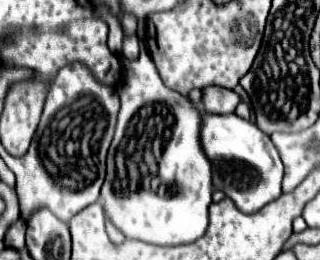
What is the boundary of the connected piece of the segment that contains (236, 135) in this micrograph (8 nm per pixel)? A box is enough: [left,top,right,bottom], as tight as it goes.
[200,114,284,214]

